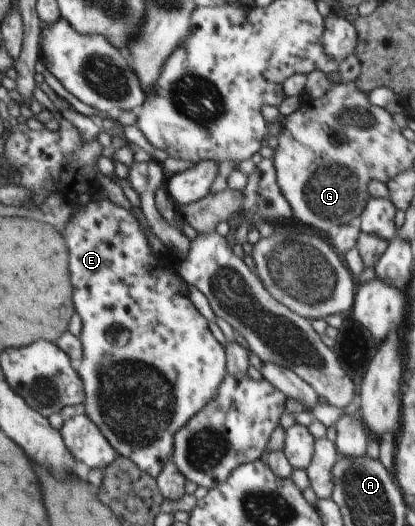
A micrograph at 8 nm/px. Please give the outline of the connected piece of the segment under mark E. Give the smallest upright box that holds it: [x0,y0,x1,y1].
[64,199,227,478]

